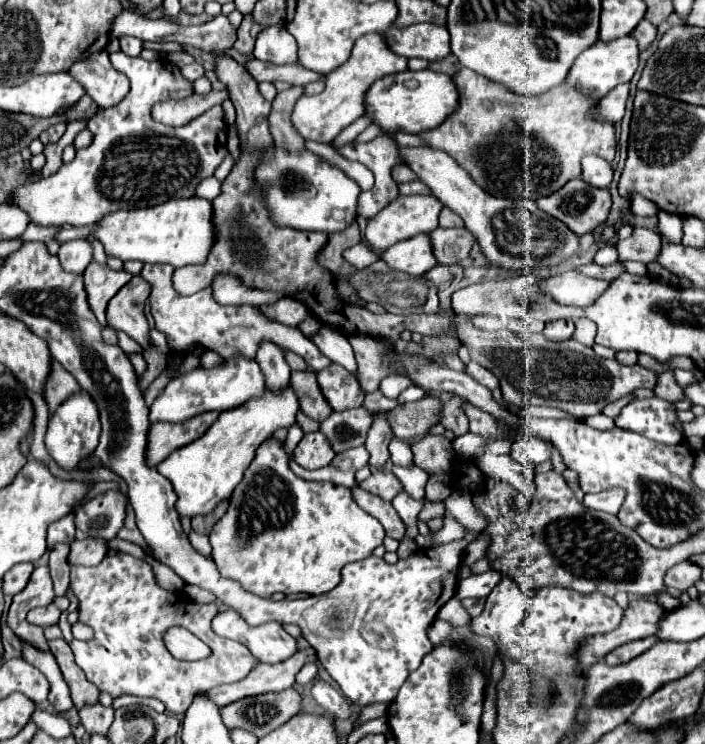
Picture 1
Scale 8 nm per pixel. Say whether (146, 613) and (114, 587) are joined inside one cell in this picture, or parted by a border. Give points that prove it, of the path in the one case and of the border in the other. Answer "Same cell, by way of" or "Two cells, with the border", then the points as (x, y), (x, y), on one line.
Same cell, by way of (152, 608)

